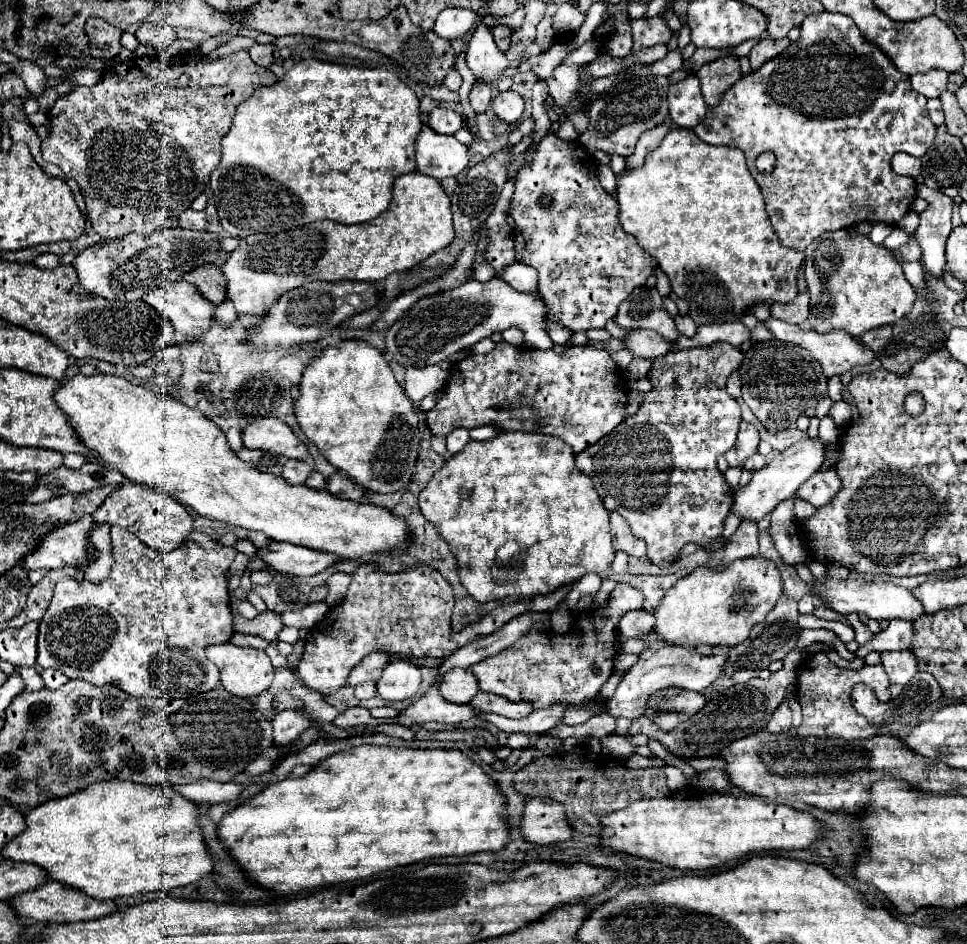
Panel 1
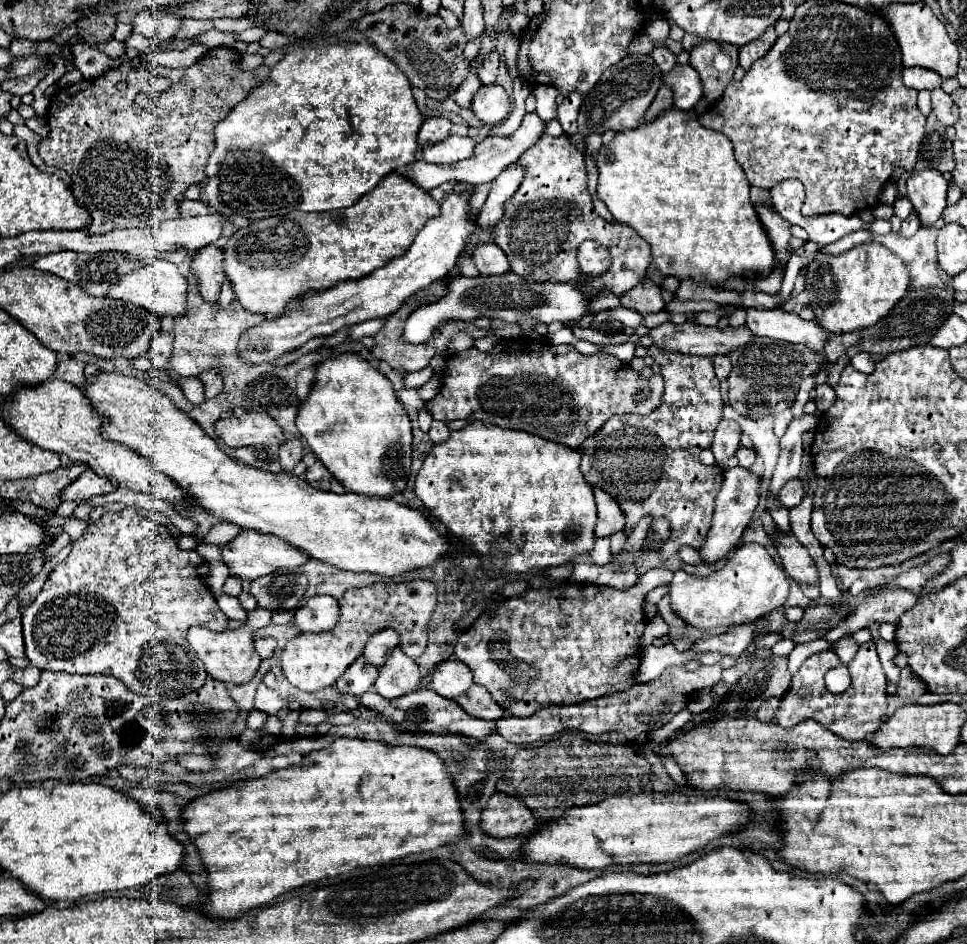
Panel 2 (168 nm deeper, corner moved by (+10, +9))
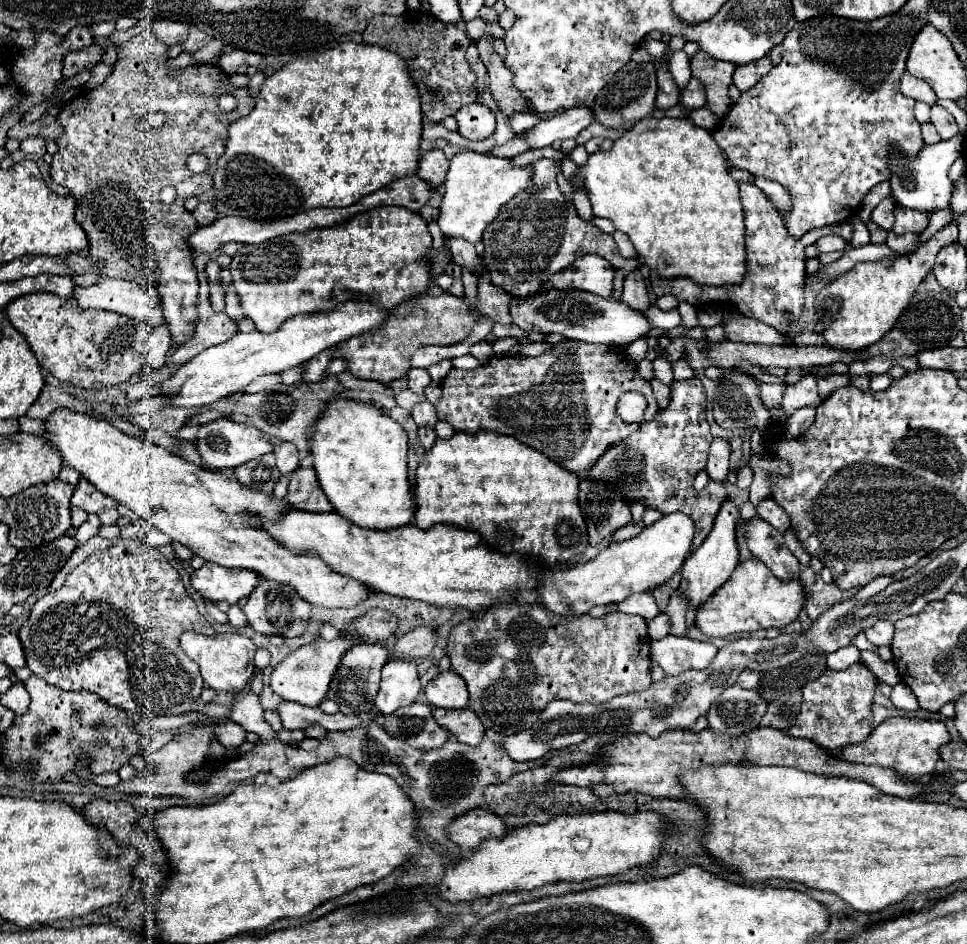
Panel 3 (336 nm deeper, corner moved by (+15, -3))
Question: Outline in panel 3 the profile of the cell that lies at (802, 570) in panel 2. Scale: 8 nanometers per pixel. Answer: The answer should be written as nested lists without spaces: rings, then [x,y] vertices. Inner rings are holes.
[[[756,517],[746,523],[746,541],[756,559],[760,559],[772,575],[782,581],[800,577],[800,561],[786,547],[780,531],[770,527],[764,519]]]

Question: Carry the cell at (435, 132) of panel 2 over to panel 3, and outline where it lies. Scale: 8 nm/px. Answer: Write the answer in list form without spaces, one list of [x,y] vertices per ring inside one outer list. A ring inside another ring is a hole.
[[[428,149],[420,155],[416,175],[420,179],[426,179],[434,189],[440,189],[440,185],[444,183],[446,171],[448,171],[448,159],[442,149]]]

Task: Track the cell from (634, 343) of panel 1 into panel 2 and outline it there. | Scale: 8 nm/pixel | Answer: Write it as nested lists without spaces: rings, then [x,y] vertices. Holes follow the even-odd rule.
[[[663,323],[651,329],[651,339],[665,351],[677,351],[683,355],[701,355],[701,357],[715,357],[715,355],[729,355],[735,347],[741,347],[753,339],[753,333],[741,327],[703,327],[695,323]]]

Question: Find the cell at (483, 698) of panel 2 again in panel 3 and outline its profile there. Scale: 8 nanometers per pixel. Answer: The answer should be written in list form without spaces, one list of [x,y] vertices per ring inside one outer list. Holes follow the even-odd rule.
[[[434,709],[436,721],[446,727],[458,741],[466,743],[466,745],[478,745],[484,735],[486,729],[480,721],[480,717],[470,709]]]

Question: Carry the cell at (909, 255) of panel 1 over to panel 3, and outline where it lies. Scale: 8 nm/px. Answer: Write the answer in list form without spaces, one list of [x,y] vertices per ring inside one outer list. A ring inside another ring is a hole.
[[[896,207],[896,221],[894,221],[894,231],[898,233],[898,235],[902,235],[902,233],[922,233],[924,231],[924,227],[928,225],[928,219],[930,219],[930,215],[924,215],[924,213],[920,213],[920,211],[912,211],[912,209],[906,209],[906,207]]]

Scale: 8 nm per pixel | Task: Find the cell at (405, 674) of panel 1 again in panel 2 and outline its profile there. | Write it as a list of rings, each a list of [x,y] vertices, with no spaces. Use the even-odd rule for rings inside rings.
[[[401,649],[393,651],[385,665],[379,669],[375,689],[385,699],[397,699],[409,691],[417,691],[421,683],[419,665]]]

